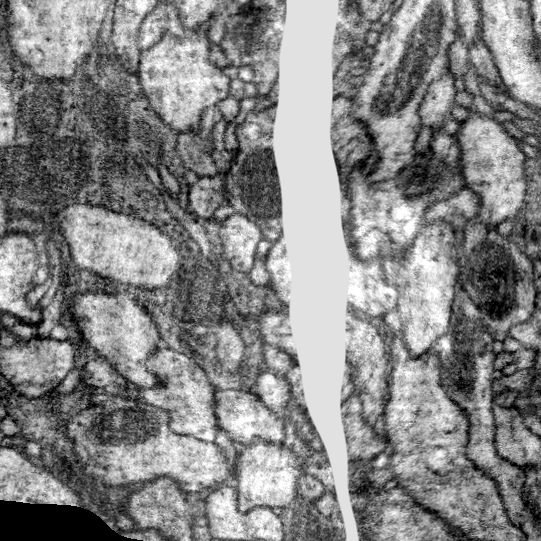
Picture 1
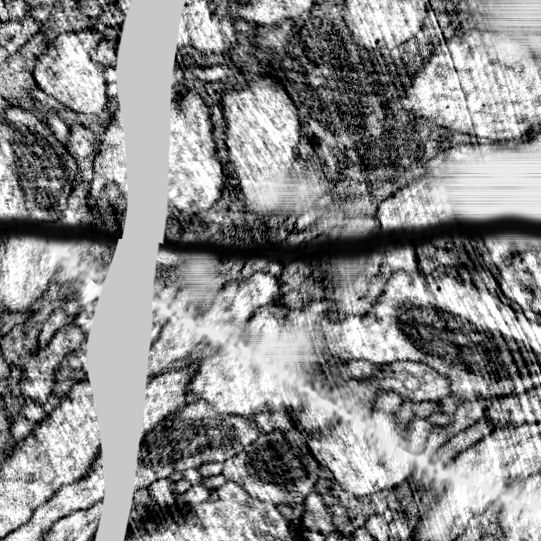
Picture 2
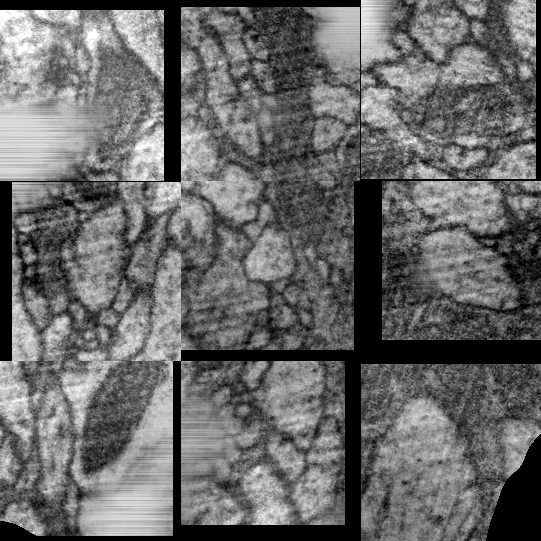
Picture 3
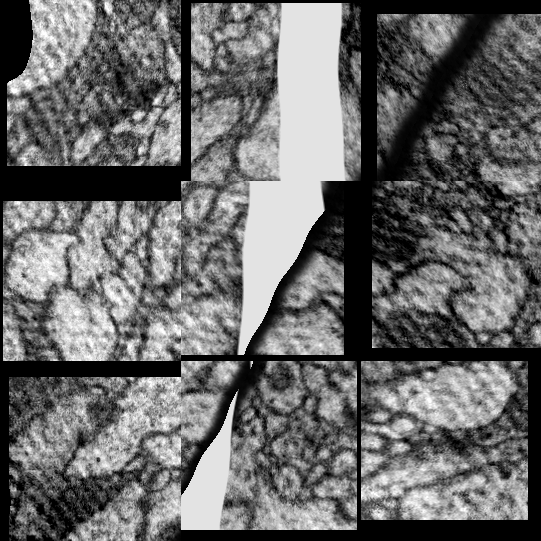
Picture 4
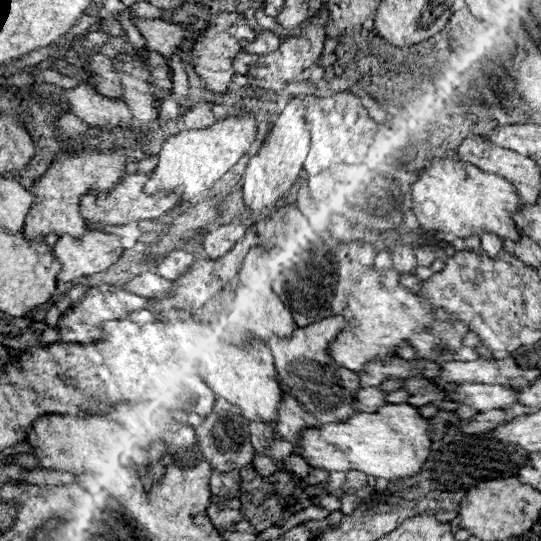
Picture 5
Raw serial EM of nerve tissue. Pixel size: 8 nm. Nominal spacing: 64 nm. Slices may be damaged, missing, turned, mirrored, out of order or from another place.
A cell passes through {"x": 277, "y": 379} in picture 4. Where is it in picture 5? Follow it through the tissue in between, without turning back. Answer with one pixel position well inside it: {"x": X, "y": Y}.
{"x": 224, "y": 439}

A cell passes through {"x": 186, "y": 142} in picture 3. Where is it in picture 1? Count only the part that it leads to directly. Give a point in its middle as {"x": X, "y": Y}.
{"x": 425, "y": 285}

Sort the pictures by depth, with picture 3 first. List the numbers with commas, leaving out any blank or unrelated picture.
3, 2, 1, 5, 4

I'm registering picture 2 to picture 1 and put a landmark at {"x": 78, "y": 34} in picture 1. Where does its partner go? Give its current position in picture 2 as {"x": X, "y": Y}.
{"x": 467, "y": 109}

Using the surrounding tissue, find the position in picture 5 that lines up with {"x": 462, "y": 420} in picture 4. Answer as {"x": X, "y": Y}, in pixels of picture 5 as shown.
{"x": 396, "y": 469}

